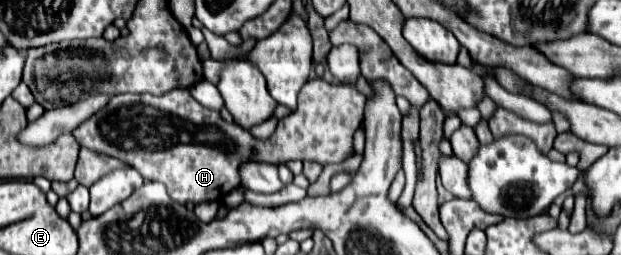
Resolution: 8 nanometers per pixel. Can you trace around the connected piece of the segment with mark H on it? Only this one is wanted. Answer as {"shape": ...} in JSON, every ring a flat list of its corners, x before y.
{"shape":[[315,78,305,82,299,94,297,110,279,120,277,130,269,140,257,140,247,130,237,124,227,124,219,112,201,106,189,90,177,88,163,96,153,94,117,94,109,100,105,110,97,110,93,118,87,118,73,130,73,138,77,138,79,146,89,150,113,156,133,166,145,180,157,180,167,186,169,196,175,202,201,204,207,200,223,200,231,190,241,186,239,166,247,160,259,160,269,164,283,164,287,160,313,160,319,164,341,164,349,158,353,150,353,134,363,122,365,96,351,86,335,86,323,78]]}

